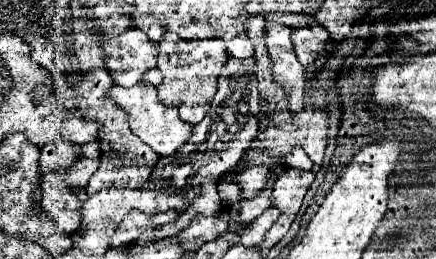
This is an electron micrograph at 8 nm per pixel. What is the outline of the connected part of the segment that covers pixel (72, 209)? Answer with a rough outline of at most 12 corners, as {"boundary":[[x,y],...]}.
{"boundary":[[61,174],[41,182],[41,206],[61,232],[81,226],[83,202]]}

